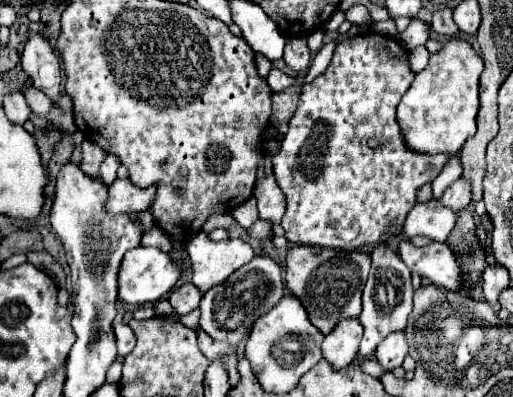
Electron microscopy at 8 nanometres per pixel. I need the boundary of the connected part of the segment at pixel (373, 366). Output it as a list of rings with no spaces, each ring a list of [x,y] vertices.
[[[364,359],[364,363],[362,363],[362,371],[376,377],[376,379],[380,379],[384,373],[388,373],[378,361],[368,361],[368,359]]]

